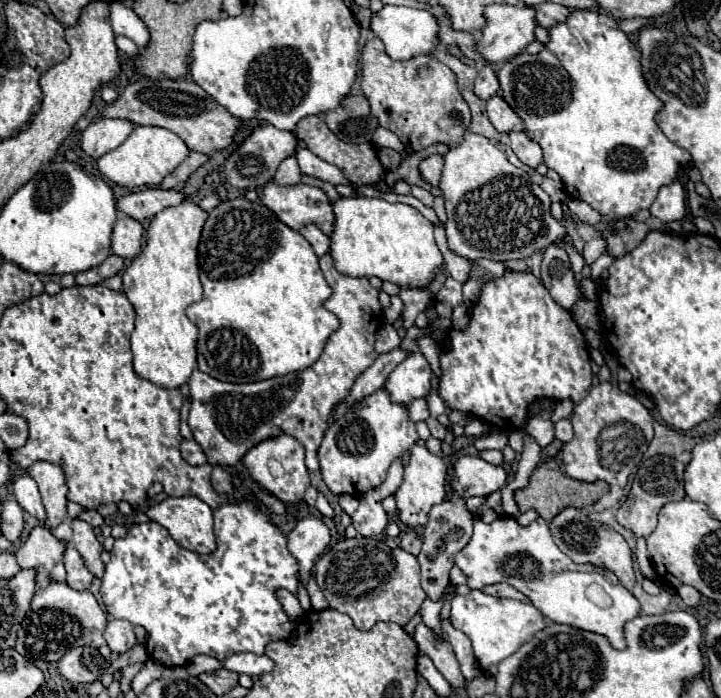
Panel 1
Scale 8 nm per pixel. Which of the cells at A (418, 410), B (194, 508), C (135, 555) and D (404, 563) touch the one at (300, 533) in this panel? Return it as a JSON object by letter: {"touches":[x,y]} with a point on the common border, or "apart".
{"A":"apart","B":"apart","C":{"touches":[296,560]},"D":{"touches":[315,562]}}

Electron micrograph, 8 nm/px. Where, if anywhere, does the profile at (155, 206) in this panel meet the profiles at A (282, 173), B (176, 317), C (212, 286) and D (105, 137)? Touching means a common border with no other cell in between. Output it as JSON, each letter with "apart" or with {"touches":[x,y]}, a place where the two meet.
{"A":"apart","B":{"touches":[166,208]},"C":"apart","D":"apart"}

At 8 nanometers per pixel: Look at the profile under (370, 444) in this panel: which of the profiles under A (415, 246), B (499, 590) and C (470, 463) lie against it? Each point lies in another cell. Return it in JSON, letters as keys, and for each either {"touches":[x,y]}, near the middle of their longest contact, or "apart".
{"A":"apart","B":"apart","C":"apart"}

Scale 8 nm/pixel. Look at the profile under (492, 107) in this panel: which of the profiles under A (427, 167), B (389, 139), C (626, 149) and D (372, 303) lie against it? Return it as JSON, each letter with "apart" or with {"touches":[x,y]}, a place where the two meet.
{"A":"apart","B":"apart","C":{"touches":[512,110]},"D":"apart"}

